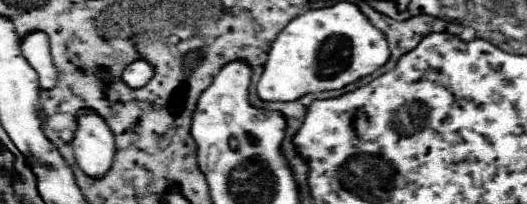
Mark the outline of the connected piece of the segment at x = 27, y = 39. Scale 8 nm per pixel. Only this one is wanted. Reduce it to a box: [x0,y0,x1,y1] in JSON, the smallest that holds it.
[21,30,57,88]

